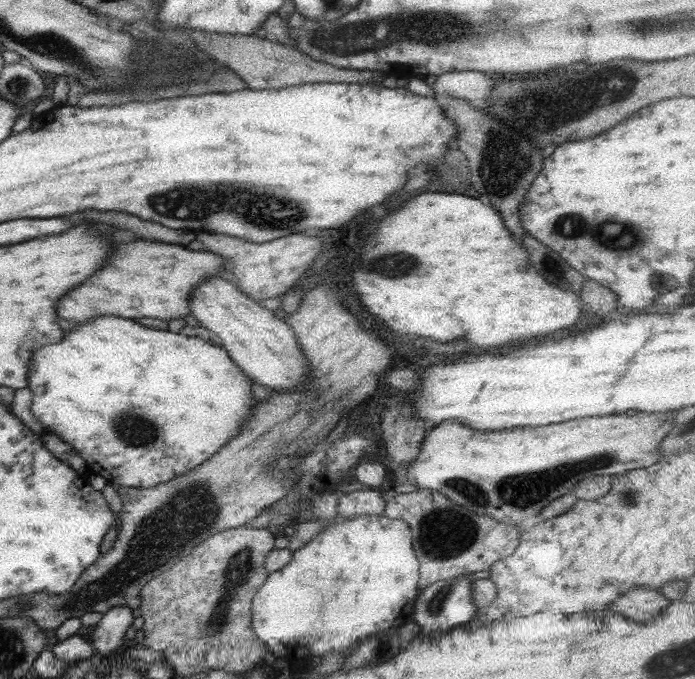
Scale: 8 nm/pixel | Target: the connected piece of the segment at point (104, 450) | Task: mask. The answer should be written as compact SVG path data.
M115 316L93 318L81 326L75 326L73 332L65 334L63 342L35 350L27 374L29 374L29 386L26 387L33 393L30 410L33 412L33 416L43 424L46 432L59 436L65 444L69 444L84 460L86 466L97 476L105 478L107 483L127 488L149 489L151 486L173 480L184 472L199 466L238 433L250 414L254 413L257 401L250 387L252 386L250 378L238 368L226 350L219 345L214 345L199 337L188 337L179 332L173 334L173 332L165 332L165 330L147 330L131 320L123 320L123 318L115 318Z

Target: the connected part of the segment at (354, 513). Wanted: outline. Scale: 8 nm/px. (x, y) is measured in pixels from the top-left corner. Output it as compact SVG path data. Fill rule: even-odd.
M369 488L357 490L343 495L337 500L337 514L347 520L362 515L382 515L385 503L378 492Z

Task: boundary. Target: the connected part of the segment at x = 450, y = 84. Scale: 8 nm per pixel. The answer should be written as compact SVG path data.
M452 71L437 76L431 88L436 97L462 98L470 104L483 104L495 84L491 74L469 71Z

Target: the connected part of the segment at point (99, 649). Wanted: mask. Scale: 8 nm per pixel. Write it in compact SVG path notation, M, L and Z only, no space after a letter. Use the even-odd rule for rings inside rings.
M114 606L99 619L91 637L92 648L97 654L111 654L121 646L123 634L133 623L132 609L126 606Z

